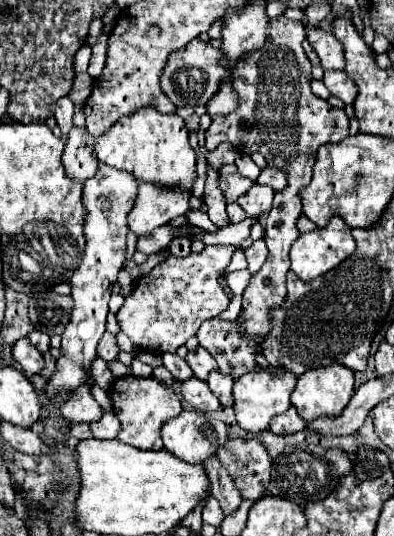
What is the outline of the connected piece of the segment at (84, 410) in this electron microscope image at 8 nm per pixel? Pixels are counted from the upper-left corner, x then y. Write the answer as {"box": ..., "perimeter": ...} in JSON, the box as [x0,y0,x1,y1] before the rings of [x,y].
{"box":[59,384,101,424],"perimeter":[[[83,384],[83,386],[79,386],[79,390],[73,390],[71,394],[67,394],[67,398],[63,402],[59,402],[59,410],[61,410],[63,418],[69,420],[71,424],[79,424],[79,422],[91,424],[101,418],[101,406],[93,400],[87,384]]]}

